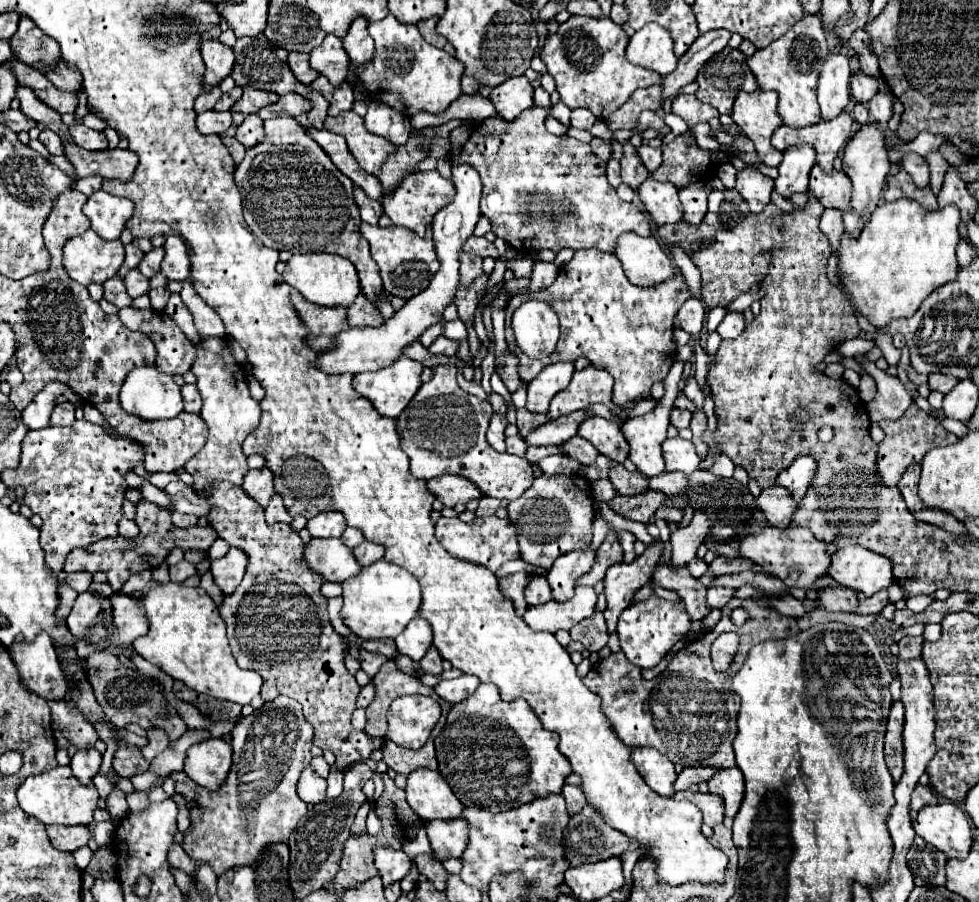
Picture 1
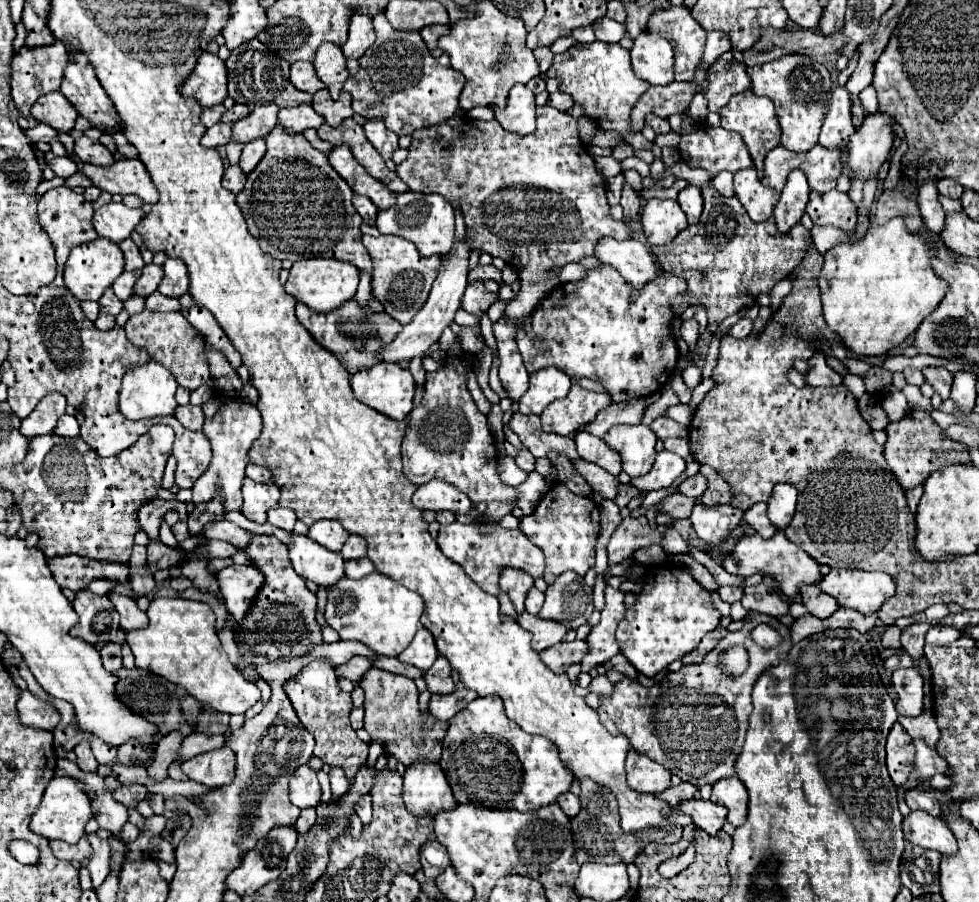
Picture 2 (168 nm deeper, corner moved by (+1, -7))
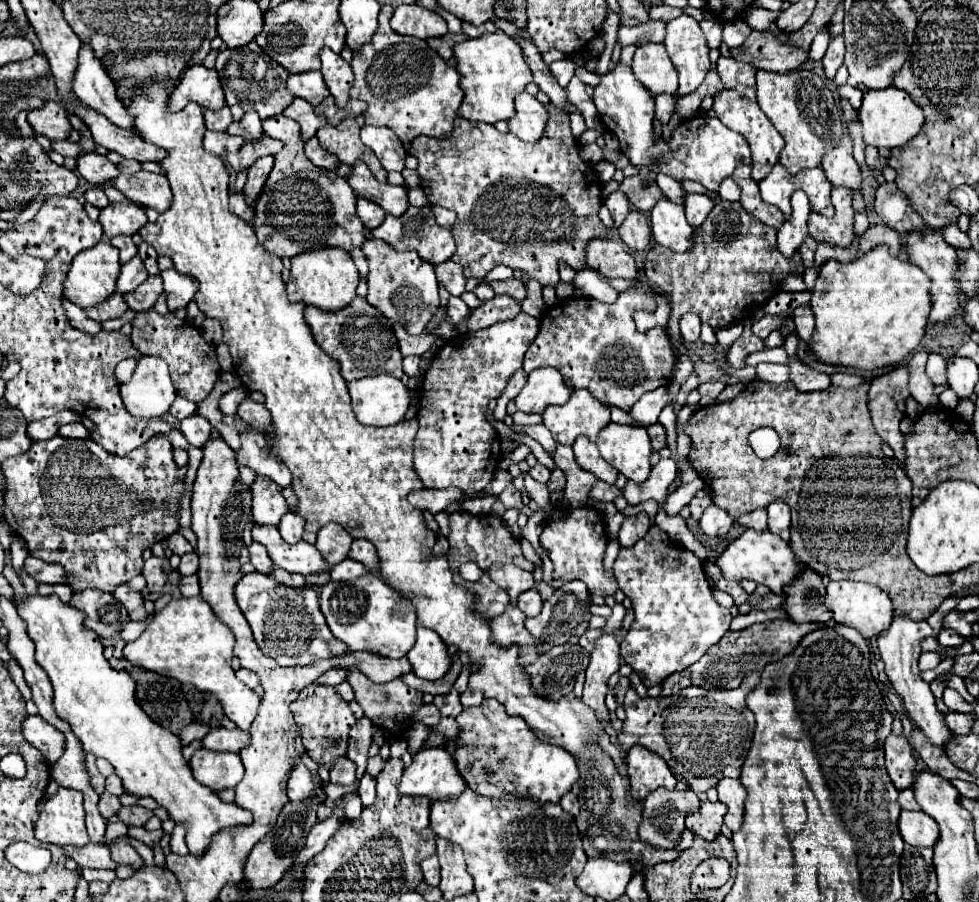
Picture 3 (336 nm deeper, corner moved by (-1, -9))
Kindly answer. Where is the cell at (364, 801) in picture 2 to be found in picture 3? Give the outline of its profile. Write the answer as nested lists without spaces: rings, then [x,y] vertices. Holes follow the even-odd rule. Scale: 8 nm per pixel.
[[[364,774],[364,778],[360,780],[360,788],[358,788],[358,796],[362,800],[362,806],[372,806],[374,798],[376,798],[376,780],[368,774]]]

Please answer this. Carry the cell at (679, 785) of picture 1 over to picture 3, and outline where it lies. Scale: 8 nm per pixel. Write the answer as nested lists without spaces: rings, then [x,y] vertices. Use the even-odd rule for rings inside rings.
[[[658,788],[650,792],[642,806],[640,838],[664,850],[674,848],[684,830],[686,814],[698,808],[700,800],[692,790]]]

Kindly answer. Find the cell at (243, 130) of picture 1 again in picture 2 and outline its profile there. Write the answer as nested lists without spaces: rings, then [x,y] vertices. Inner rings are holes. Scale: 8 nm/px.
[[[258,140],[258,142],[248,142],[242,150],[242,156],[240,156],[240,168],[242,172],[248,176],[256,166],[258,162],[264,158],[266,154],[266,142],[264,140]]]

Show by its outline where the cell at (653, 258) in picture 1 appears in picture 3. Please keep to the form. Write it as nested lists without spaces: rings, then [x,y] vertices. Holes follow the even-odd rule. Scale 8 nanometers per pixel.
[[[612,238],[590,240],[586,248],[586,262],[606,278],[638,278],[638,266],[632,252]]]

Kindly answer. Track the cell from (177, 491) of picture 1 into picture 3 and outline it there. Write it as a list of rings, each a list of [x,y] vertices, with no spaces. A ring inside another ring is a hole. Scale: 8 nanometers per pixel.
[[[252,542],[252,544],[246,546],[246,548],[248,548],[248,552],[250,552],[250,564],[252,564],[258,572],[268,574],[268,572],[274,570],[274,564],[272,564],[272,560],[268,558],[268,552],[266,552],[266,548],[264,548],[262,544]]]

